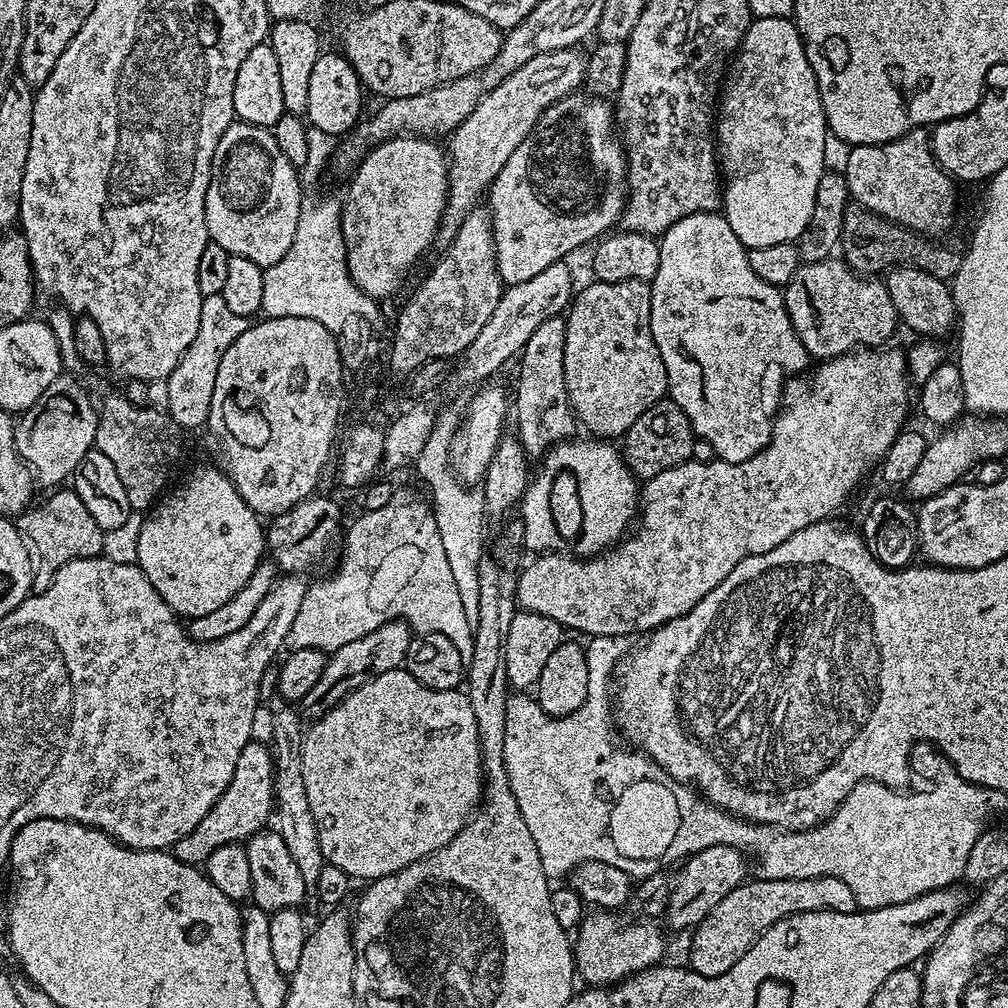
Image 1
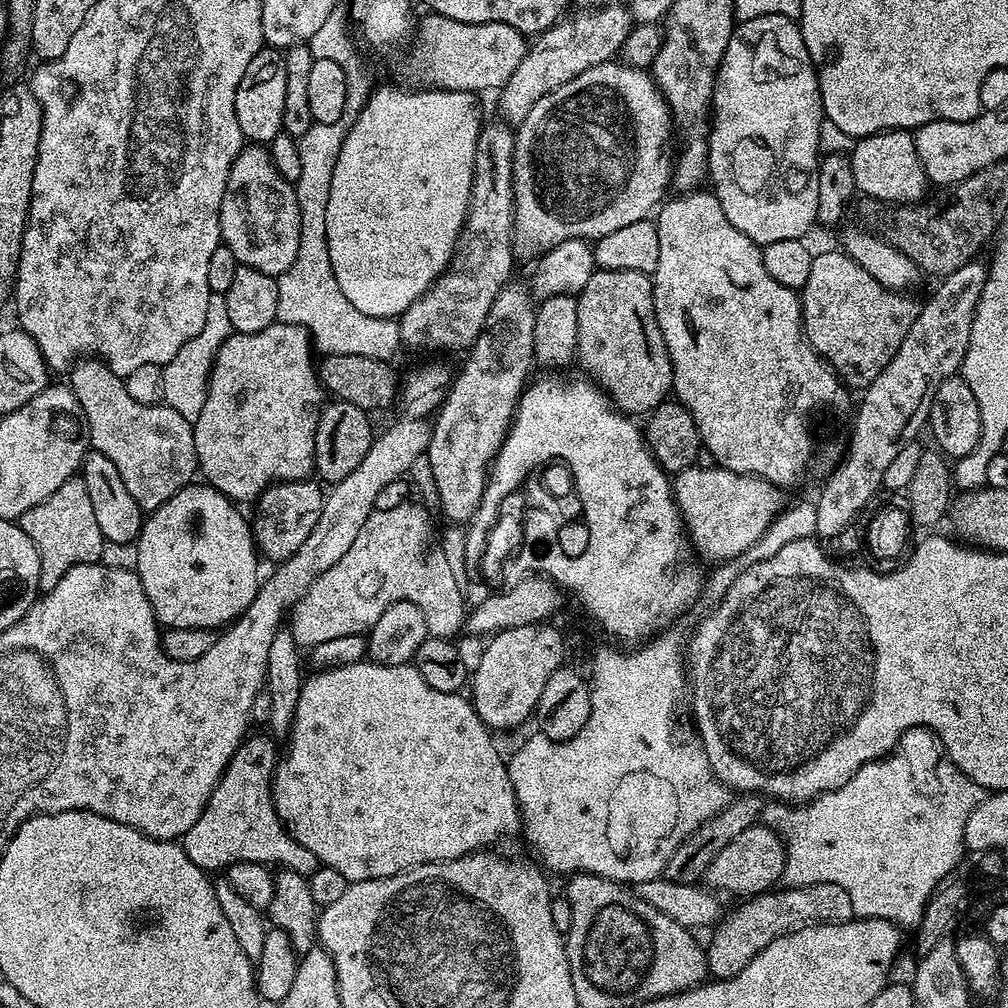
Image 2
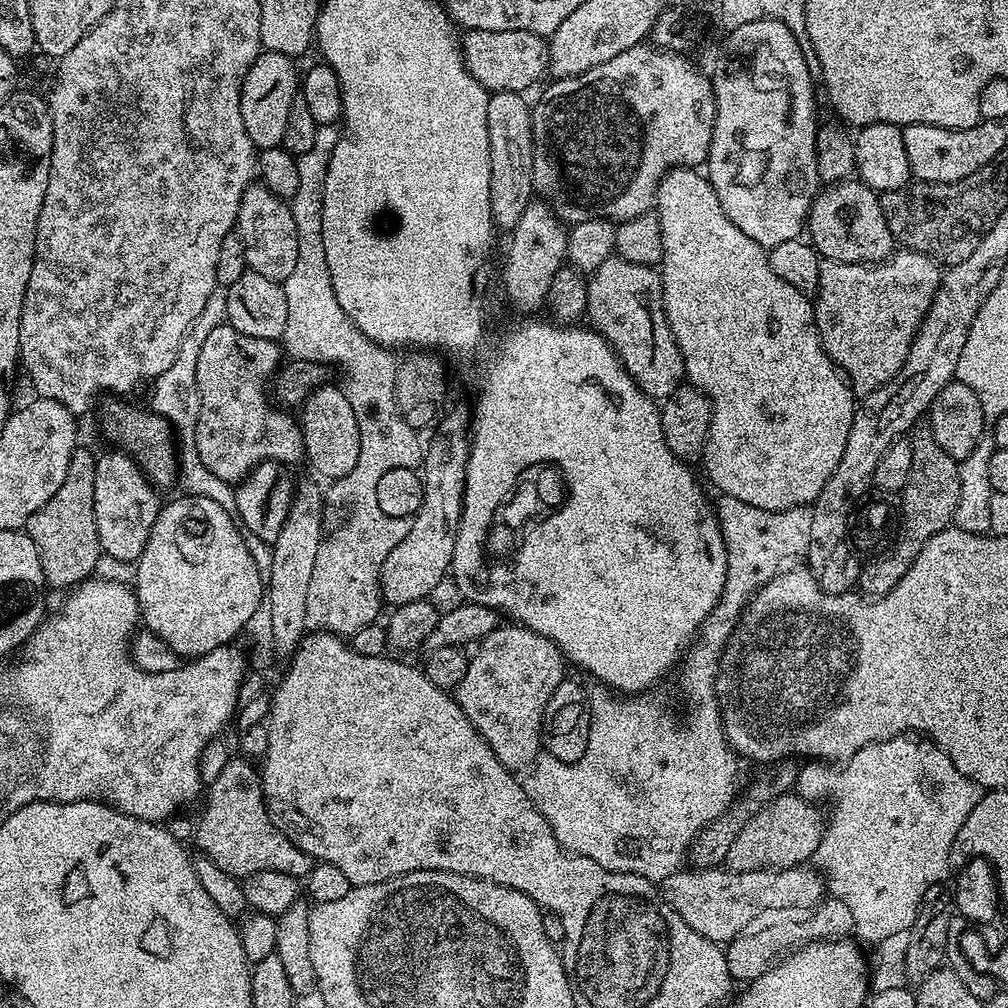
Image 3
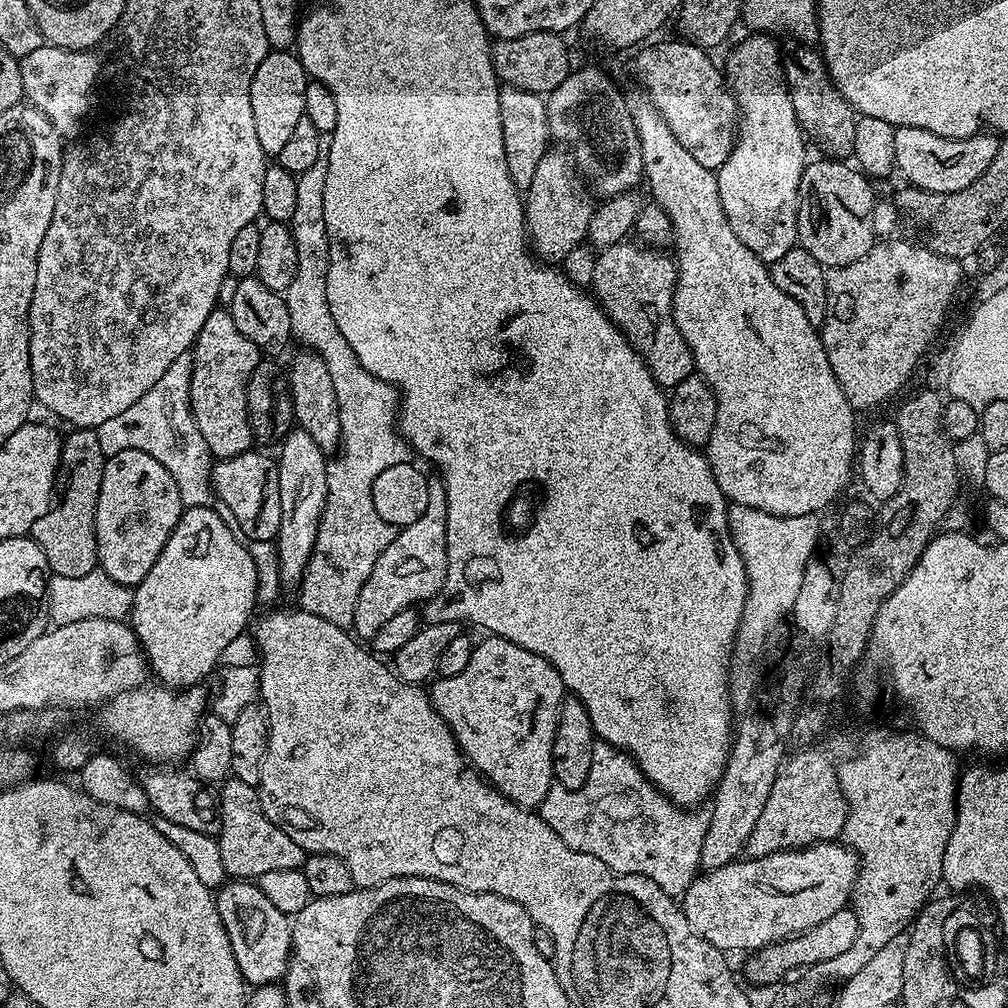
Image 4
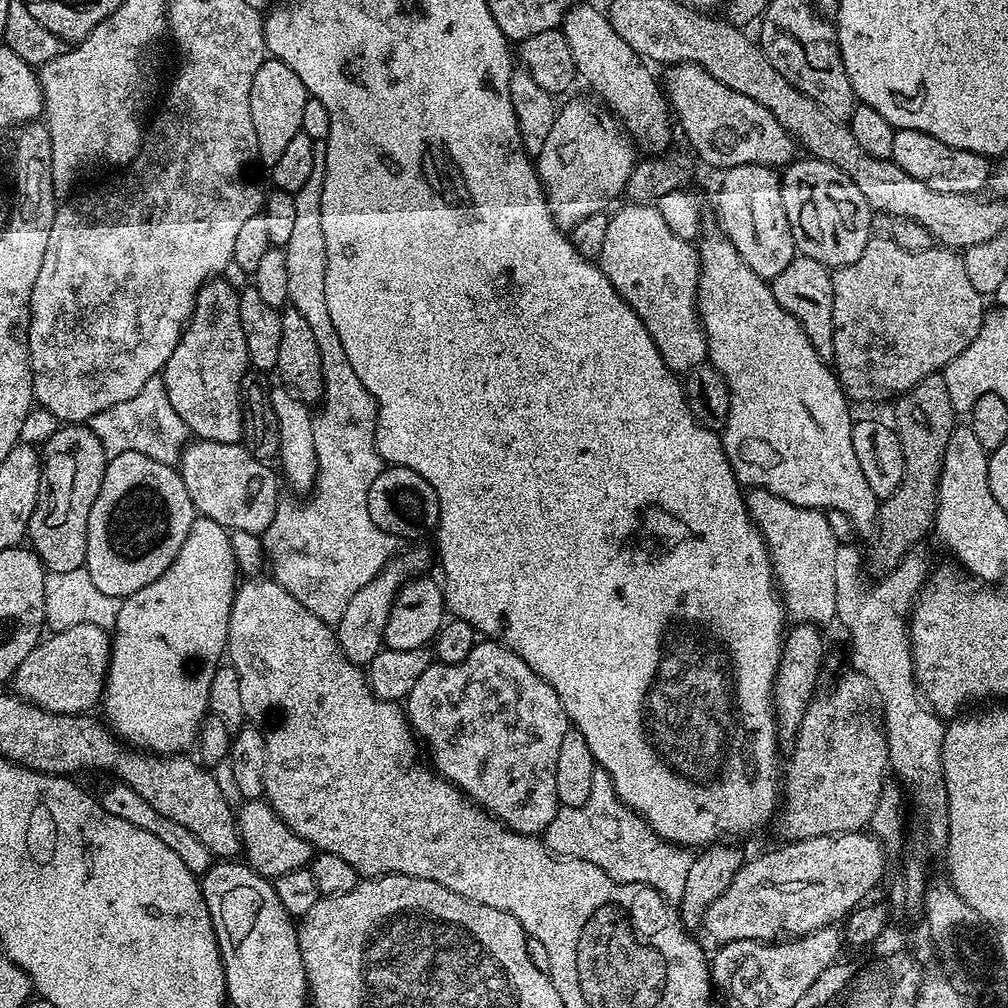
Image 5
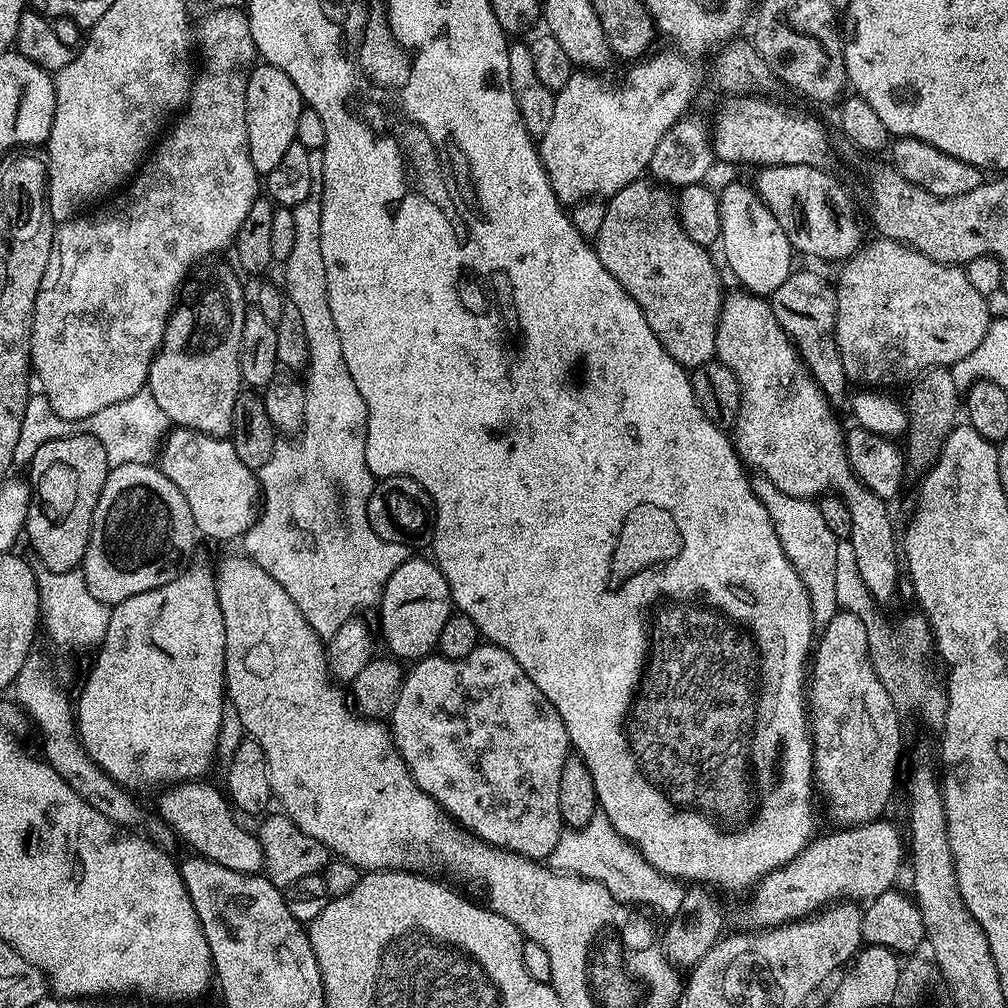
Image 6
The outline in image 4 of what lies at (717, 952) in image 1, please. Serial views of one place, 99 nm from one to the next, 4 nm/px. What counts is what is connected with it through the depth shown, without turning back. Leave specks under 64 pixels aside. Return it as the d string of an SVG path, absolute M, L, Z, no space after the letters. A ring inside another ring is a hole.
M851 907L838 910L838 914L830 914L830 918L820 922L805 932L797 932L789 936L787 940L778 940L775 944L768 944L764 948L758 948L747 957L744 964L743 979L752 984L776 984L779 985L787 972L803 969L807 964L818 964L821 960L838 958L842 950L846 950L858 938L858 918Z

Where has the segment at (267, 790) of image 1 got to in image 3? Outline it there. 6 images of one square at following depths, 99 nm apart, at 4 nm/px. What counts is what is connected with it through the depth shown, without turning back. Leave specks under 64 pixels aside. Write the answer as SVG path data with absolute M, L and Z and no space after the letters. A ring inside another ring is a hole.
M239 758L224 764L204 804L204 813L196 824L196 844L199 851L214 866L226 870L226 874L243 878L258 874L258 870L278 870L297 878L310 875L314 861L306 850L302 850L270 818L264 805L264 784L260 780L257 765L251 759Z

